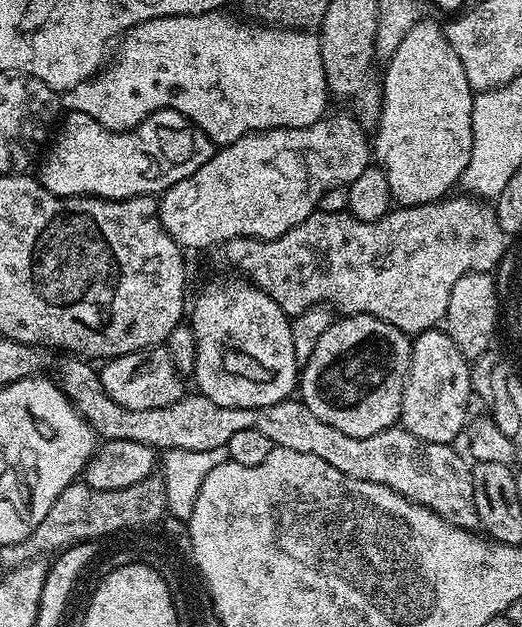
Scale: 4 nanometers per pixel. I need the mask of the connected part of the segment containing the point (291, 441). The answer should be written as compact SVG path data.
M68 356L57 369L55 380L61 389L69 396L69 401L75 409L81 413L82 419L95 430L98 438L114 441L115 439L131 439L131 443L143 443L154 451L168 451L182 449L183 451L215 451L224 449L229 444L231 435L238 431L260 431L271 439L271 443L278 449L290 449L291 451L303 451L303 455L319 455L335 471L343 471L351 479L363 479L371 483L379 483L383 487L391 487L399 495L403 495L414 505L422 505L431 511L438 513L447 523L457 525L461 529L470 531L480 526L481 520L475 511L475 487L473 486L473 471L470 462L464 456L456 453L453 445L440 445L439 443L427 443L415 435L411 435L406 429L394 427L387 431L379 431L379 435L367 435L367 439L355 439L355 435L343 435L339 427L331 427L331 423L323 423L306 407L300 399L280 401L271 407L259 407L258 409L232 409L231 407L219 407L219 403L211 403L211 399L200 395L183 395L175 403L167 407L151 407L147 411L131 411L131 407L123 407L115 403L107 391L103 391L98 370L92 369L90 362L78 359L76 356Z

